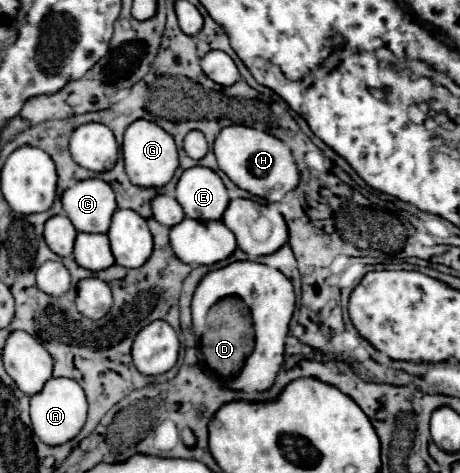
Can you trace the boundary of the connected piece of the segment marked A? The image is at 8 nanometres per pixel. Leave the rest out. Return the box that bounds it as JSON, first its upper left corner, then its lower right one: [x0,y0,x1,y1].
[30,377,88,447]

